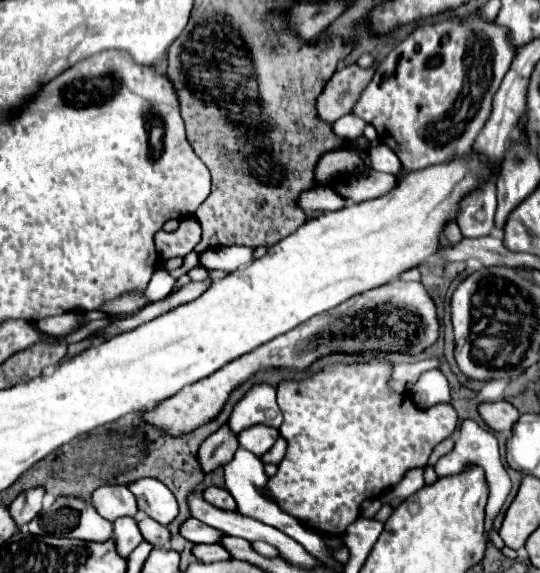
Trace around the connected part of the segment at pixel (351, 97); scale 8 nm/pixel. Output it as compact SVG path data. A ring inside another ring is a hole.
M349 64L337 70L325 84L323 94L317 100L319 118L333 124L339 116L349 114L355 102L361 98L367 84L371 82L373 74L375 74L375 64L369 68Z

